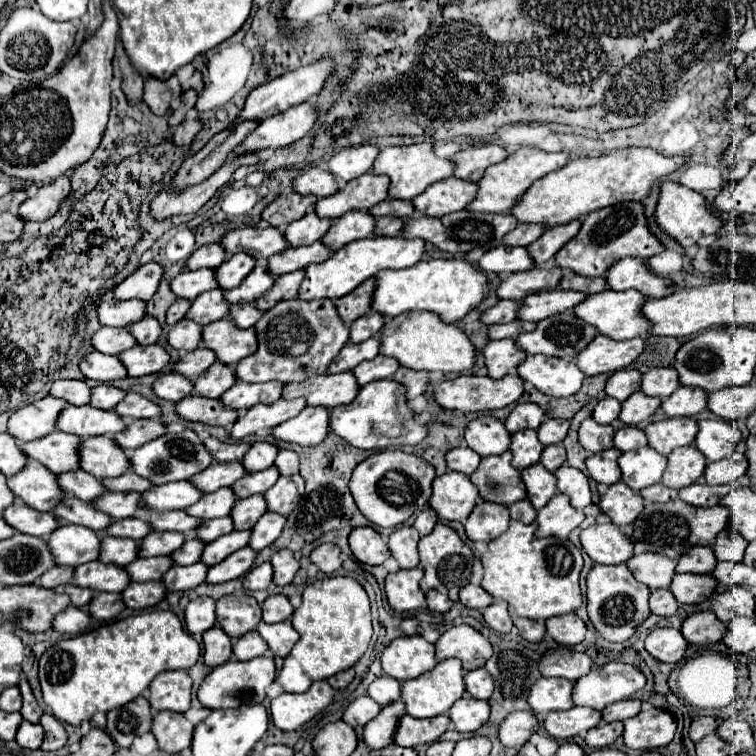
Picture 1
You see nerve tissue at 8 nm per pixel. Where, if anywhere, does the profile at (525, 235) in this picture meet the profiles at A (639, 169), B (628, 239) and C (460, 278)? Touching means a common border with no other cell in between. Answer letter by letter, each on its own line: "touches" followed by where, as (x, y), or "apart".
A: touches (534, 222)
B: apart
C: apart

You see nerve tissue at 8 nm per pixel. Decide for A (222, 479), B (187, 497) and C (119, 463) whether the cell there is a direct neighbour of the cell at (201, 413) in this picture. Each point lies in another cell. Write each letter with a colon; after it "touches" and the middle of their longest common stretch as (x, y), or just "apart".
A: apart
B: apart
C: apart

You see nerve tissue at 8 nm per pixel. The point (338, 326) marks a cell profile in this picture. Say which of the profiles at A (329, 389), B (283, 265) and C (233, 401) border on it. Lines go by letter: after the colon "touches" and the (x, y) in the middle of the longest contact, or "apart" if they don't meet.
A: touches (306, 379)
B: apart
C: touches (260, 382)

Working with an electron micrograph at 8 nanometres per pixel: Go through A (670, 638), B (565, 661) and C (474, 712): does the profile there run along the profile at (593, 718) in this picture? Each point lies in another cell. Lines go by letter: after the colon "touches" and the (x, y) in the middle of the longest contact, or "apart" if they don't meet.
A: apart
B: apart
C: apart

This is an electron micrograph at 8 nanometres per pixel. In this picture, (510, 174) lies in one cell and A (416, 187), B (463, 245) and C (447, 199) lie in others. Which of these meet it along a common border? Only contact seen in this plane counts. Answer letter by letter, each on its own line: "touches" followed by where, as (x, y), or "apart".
A: apart
B: touches (487, 212)
C: touches (475, 195)

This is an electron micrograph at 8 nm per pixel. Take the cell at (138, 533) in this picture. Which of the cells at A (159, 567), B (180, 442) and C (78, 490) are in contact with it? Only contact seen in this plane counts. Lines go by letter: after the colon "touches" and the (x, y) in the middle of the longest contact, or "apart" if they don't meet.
A: apart
B: apart
C: apart

